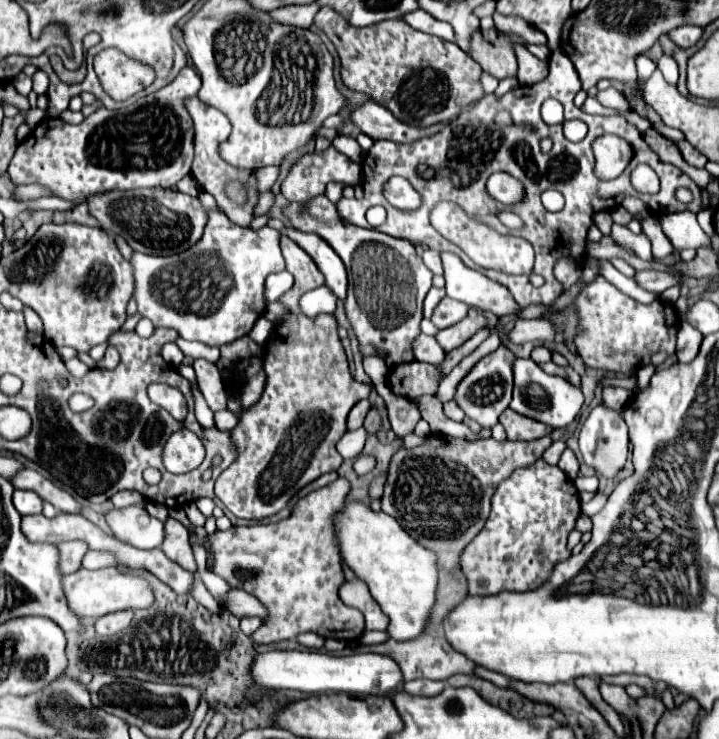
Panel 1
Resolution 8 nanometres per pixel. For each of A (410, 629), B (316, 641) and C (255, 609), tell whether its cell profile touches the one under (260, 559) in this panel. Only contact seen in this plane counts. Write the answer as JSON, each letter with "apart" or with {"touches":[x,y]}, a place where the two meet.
{"A":{"touches":[334,532]},"B":{"touches":[313,632]},"C":{"touches":[248,593]}}

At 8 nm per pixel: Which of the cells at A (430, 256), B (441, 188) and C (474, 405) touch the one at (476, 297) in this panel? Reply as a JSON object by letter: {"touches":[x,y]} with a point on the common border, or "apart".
{"A":{"touches":[441,263]},"B":{"touches":[486,276]},"C":"apart"}

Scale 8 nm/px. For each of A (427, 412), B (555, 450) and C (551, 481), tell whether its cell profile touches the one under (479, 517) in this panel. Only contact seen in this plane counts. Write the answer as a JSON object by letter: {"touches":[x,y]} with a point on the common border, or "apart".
{"A":{"touches":[455,436]},"B":{"touches":[546,448]},"C":{"touches":[485,521]}}

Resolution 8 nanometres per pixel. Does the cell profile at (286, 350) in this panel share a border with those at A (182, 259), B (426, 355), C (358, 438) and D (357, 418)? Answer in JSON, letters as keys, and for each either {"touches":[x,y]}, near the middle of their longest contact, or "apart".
{"A":{"touches":[282,252]},"B":"apart","C":{"touches":[338,450]},"D":{"touches":[350,410]}}

